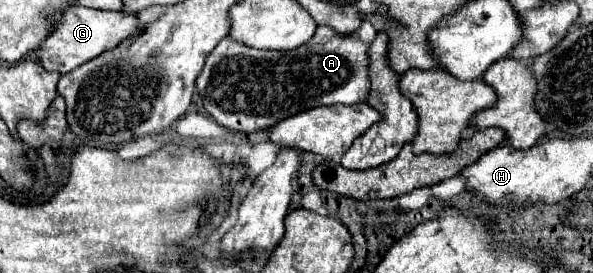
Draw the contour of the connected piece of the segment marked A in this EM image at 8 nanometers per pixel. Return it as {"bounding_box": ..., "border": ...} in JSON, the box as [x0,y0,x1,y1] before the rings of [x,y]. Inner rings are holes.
{"bounding_box":[197,21,377,133],"border":[[[363,21],[363,25],[353,35],[335,33],[331,27],[319,27],[305,45],[291,49],[291,51],[265,51],[265,49],[251,49],[249,45],[239,45],[225,37],[219,45],[207,55],[205,65],[197,77],[197,91],[203,99],[207,113],[223,127],[239,131],[239,133],[253,133],[259,129],[271,129],[279,121],[293,117],[295,113],[319,107],[319,105],[357,105],[367,101],[367,93],[371,91],[369,73],[367,73],[367,49],[371,41],[377,37],[377,29]]]}

